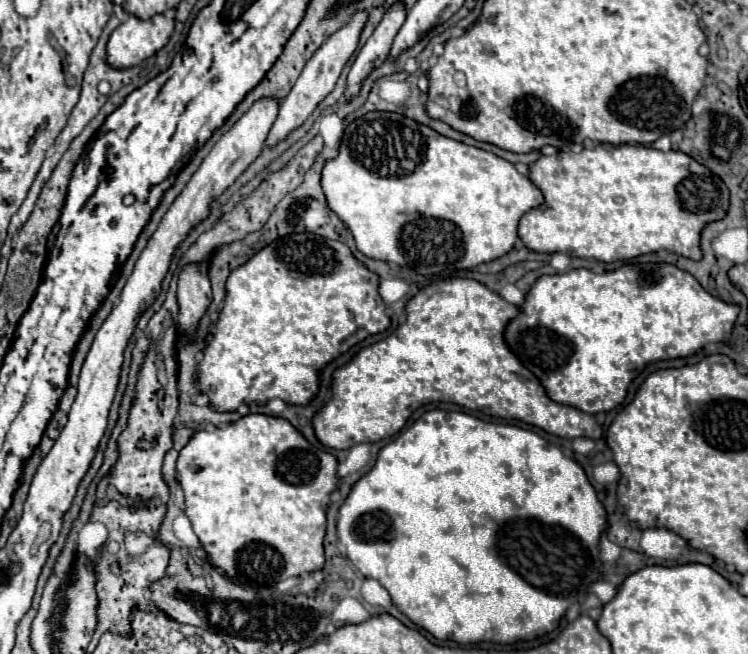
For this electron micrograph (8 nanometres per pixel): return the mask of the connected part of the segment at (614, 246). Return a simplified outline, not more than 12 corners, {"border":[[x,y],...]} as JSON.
{"border":[[646,145],[542,155],[532,251],[614,263],[672,251],[726,183]]}

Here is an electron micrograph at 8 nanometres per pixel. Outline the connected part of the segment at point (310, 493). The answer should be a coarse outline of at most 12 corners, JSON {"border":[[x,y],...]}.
{"border":[[288,419],[198,431],[176,469],[210,561],[324,567],[338,459]]}

